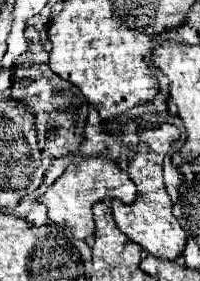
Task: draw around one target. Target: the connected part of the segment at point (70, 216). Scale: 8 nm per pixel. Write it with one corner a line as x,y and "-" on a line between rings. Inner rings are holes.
96,157
96,159
80,159
72,163
56,181
54,185
40,197
40,203
48,207
48,219
50,223
68,229
74,239
86,241
88,237
94,235
92,229
92,207
94,203
100,201
114,201
120,199
126,205
136,199
136,185
124,173
114,161
106,157

